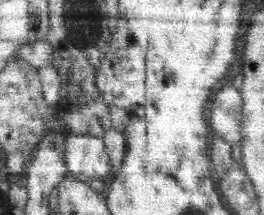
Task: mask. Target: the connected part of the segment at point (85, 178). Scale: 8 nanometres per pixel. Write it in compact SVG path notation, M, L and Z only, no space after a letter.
M65 131L63 163L67 172L77 181L85 183L92 179L108 181L112 176L105 144L101 138L92 135Z

